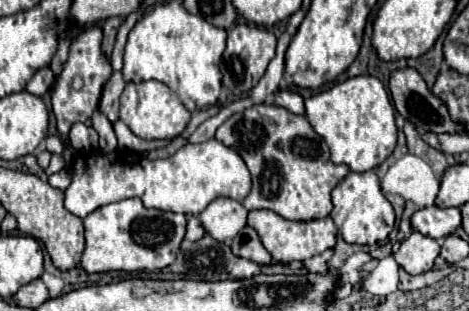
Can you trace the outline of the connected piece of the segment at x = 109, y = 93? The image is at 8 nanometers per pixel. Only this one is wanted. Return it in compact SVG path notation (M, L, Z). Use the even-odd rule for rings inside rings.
M113 72L111 80L103 88L101 104L99 104L99 110L109 118L109 122L117 122L119 120L119 96L121 96L123 88L125 88L123 74L121 72Z

